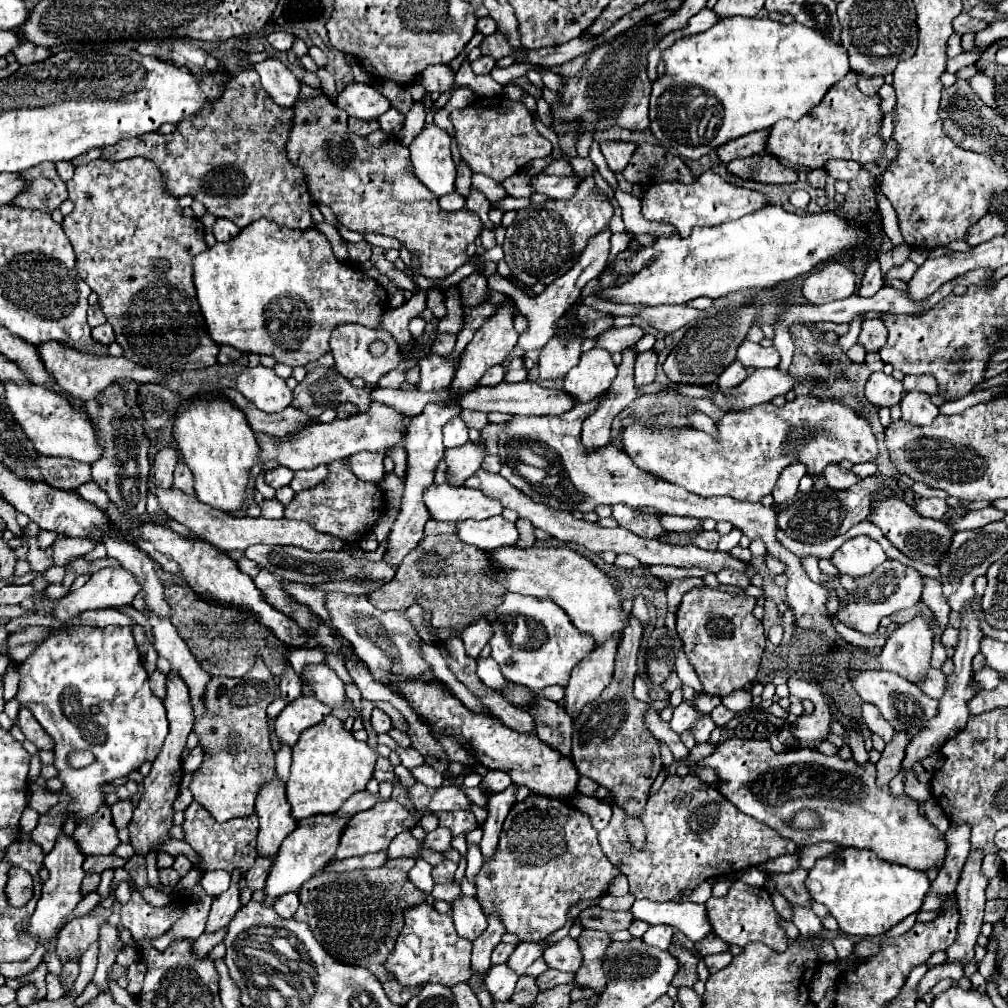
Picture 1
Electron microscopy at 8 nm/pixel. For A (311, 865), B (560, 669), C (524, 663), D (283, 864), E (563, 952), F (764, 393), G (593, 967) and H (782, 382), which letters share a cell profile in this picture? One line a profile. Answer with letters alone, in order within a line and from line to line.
A D
B C
E
F H
G

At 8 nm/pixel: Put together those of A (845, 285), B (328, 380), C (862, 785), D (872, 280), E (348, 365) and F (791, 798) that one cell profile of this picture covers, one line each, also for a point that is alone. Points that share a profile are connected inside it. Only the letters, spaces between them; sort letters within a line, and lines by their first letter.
A
B
C F
D
E

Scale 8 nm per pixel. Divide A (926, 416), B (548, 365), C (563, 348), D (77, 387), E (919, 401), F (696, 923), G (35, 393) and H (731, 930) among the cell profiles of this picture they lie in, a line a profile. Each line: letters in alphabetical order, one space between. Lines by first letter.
A E
B C
D
F
G
H

